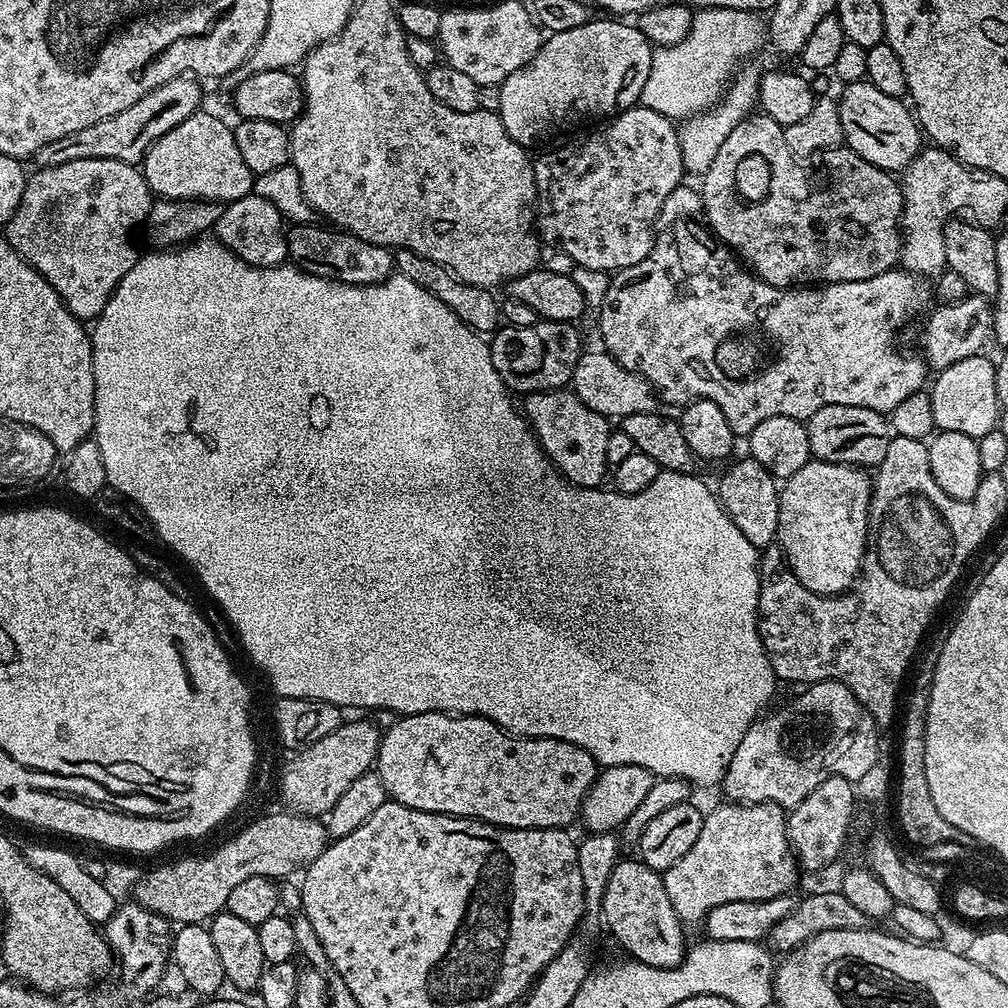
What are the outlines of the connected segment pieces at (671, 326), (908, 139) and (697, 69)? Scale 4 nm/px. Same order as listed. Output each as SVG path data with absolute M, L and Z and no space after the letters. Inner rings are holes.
M681 182L677 188L670 190L670 198L666 198L659 219L661 225L668 225L664 229L661 227L655 233L650 254L646 254L646 258L642 258L642 262L629 268L621 268L609 279L606 298L598 308L598 312L600 312L600 340L604 343L601 344L603 351L611 354L626 370L637 372L644 379L650 381L656 390L657 397L663 403L665 400L668 404L683 406L692 403L693 400L714 402L718 406L722 406L722 414L726 414L726 422L730 422L730 430L736 433L737 437L747 438L754 430L754 426L758 426L758 422L766 422L766 418L785 416L807 421L809 416L822 410L822 406L866 406L875 412L891 414L894 406L898 406L898 402L903 402L905 398L910 398L910 394L921 391L925 387L930 376L930 369L923 355L903 356L898 349L892 348L892 332L898 331L907 322L908 312L910 315L916 316L920 311L923 313L929 307L929 281L925 277L917 276L915 272L907 270L893 270L878 274L874 278L866 278L862 282L775 288L749 271L699 219L697 219L698 221L688 220L691 216L699 217L703 210L704 203L700 201L699 191L695 187L691 188L688 182Z
M867 79L845 84L842 91L844 93L838 96L838 103L844 144L883 172L903 173L922 147L922 133L913 109L899 96L882 94L882 90L877 90Z
M712 7L697 9L691 20L690 32L682 42L670 47L655 47L652 51L650 73L642 86L639 105L655 110L671 120L685 120L689 116L709 110L717 103L748 56L761 48L767 41L767 23L761 13L734 10L728 7Z

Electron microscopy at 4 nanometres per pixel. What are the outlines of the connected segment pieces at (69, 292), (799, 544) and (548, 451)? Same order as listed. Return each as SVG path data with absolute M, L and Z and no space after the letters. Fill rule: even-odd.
M82 158L78 162L62 162L62 166L37 167L35 171L36 173L33 171L29 175L28 185L22 194L22 202L18 202L18 210L14 210L14 218L10 218L7 222L6 235L8 237L8 244L29 266L36 268L38 274L42 274L42 278L46 278L46 282L50 282L50 286L54 286L54 290L62 298L62 302L68 307L70 314L74 314L76 319L81 322L95 321L96 317L102 314L106 302L110 302L118 282L122 278L126 278L126 274L130 274L130 266L134 266L138 249L136 249L136 244L132 239L138 236L145 218L148 217L148 212L152 208L154 199L153 194L148 188L143 171L137 165L127 164L121 160Z
M809 458L806 466L783 481L778 506L778 530L775 543L784 552L788 567L806 586L819 596L838 596L847 592L860 579L860 567L868 550L868 511L872 497L873 477L853 464L835 464Z
M567 387L549 392L529 392L523 400L523 415L532 425L540 449L548 457L551 467L557 468L565 480L579 488L601 487L610 472L610 465L606 462L606 445L613 431L608 425L609 417L590 410L590 406Z

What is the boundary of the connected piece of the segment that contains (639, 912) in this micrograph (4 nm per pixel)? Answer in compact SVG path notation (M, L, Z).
M639 858L616 861L614 874L606 882L606 894L602 902L603 923L612 936L625 948L627 955L646 966L677 968L684 961L685 925L678 918L674 906L670 906L670 894L666 894L664 877L646 866Z

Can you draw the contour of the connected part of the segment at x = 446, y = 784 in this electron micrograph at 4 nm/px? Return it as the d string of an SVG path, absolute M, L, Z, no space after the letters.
M427 712L426 714L414 714L402 716L394 726L383 729L380 738L380 749L376 755L374 770L382 778L382 786L386 786L389 797L397 800L402 806L410 806L419 812L437 812L443 816L455 816L457 818L471 818L482 820L485 824L495 824L497 828L563 828L569 827L572 819L581 815L584 807L584 799L592 783L598 775L596 759L582 746L574 746L570 742L562 742L554 738L534 738L533 736L513 736L511 732L504 731L494 721L485 716L457 716L450 712Z

